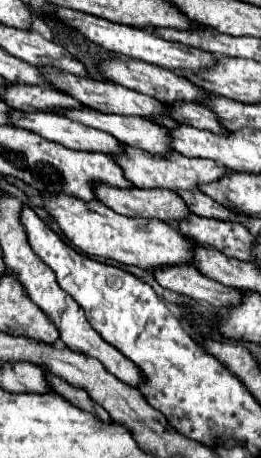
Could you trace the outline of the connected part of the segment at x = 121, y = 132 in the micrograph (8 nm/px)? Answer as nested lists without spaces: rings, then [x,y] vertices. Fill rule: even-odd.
[[[69,108],[69,110],[55,110],[55,112],[75,120],[75,122],[81,122],[89,128],[107,132],[127,146],[135,146],[135,148],[147,150],[151,154],[171,152],[169,130],[163,126],[157,126],[141,116],[113,116],[113,114],[95,112],[89,108]]]

